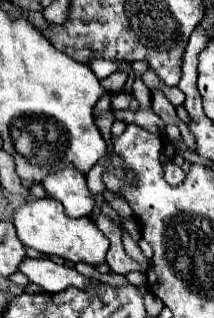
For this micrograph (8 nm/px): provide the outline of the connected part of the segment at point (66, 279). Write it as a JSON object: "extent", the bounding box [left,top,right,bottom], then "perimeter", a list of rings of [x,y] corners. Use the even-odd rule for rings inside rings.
{"extent":[17,256,97,294],"perimeter":[[[25,256],[17,270],[23,272],[29,278],[29,282],[41,286],[45,292],[51,292],[51,294],[61,292],[69,286],[89,288],[91,282],[97,282],[93,278],[87,278],[87,276],[79,274],[75,268],[51,262],[49,258],[37,258],[35,260],[35,258]]]}

